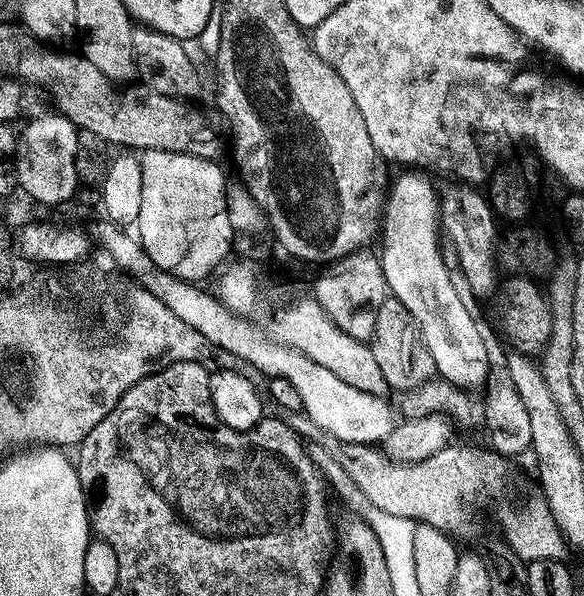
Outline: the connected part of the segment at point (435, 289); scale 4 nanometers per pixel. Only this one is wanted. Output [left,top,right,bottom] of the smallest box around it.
[381,175,492,389]

